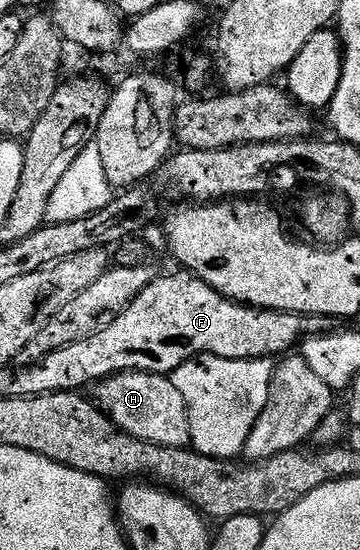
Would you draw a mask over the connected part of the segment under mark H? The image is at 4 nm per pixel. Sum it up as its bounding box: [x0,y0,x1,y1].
[93,370,190,448]

